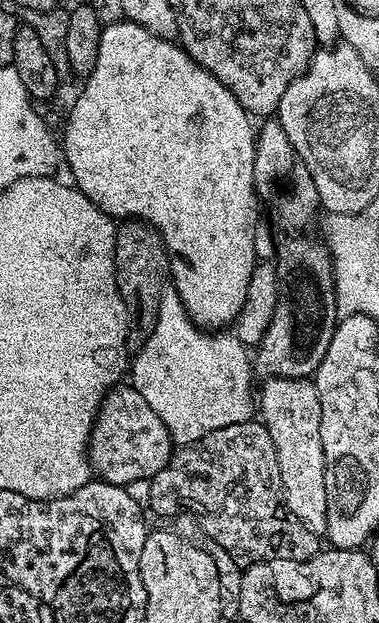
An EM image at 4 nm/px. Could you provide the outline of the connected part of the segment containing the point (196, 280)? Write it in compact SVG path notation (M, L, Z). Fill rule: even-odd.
M119 18L116 24L108 23L104 27L101 34L101 46L97 50L97 66L92 70L90 76L86 77L83 89L79 92L79 97L75 100L75 105L71 108L71 113L67 116L67 125L63 128L63 136L61 132L61 156L65 161L65 168L71 171L70 179L73 181L74 187L85 194L85 198L89 198L89 202L93 202L100 208L105 215L112 218L126 218L129 220L143 220L147 224L152 224L154 228L161 234L161 238L165 242L167 247L167 254L169 257L169 276L173 281L173 291L181 298L181 302L185 306L185 310L189 314L189 318L195 323L198 328L204 330L223 330L228 326L234 325L239 311L245 304L246 291L249 290L249 282L253 277L255 265L257 263L257 253L255 250L255 238L257 235L257 229L255 227L259 224L259 208L261 209L261 201L259 195L255 193L255 179L253 178L253 162L255 161L255 137L257 135L256 125L253 123L252 117L241 106L241 102L237 102L237 98L230 92L225 86L221 86L221 82L217 82L217 78L213 78L213 74L209 74L209 70L205 70L197 63L190 54L187 53L178 43L163 40L157 34L153 34L149 30L145 30L145 26L137 26L131 20L126 18Z

